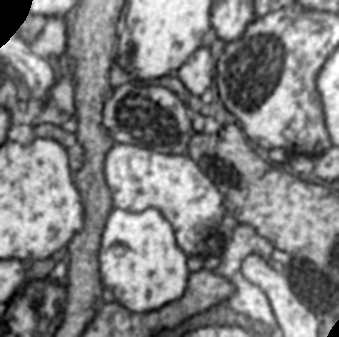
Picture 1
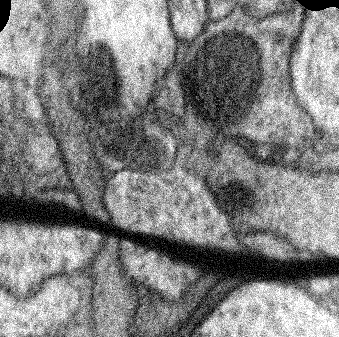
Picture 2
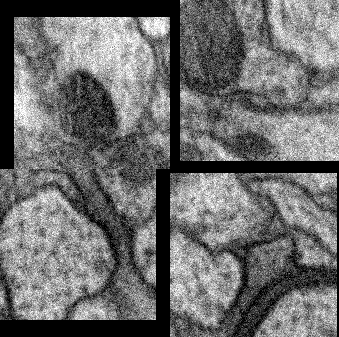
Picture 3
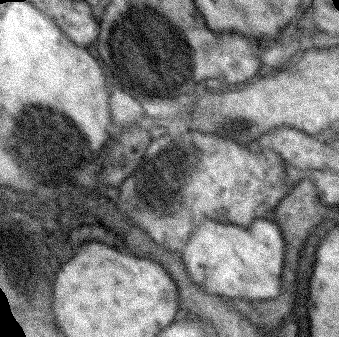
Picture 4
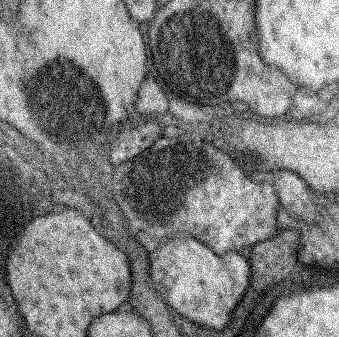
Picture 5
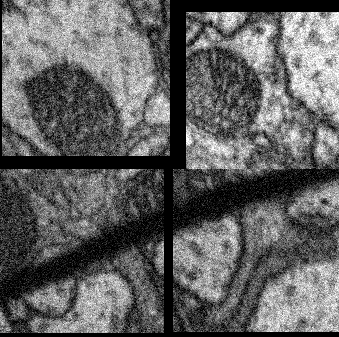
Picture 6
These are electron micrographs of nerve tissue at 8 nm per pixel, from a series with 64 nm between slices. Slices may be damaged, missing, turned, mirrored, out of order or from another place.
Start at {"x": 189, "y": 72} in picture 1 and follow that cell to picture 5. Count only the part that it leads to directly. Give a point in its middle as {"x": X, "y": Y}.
{"x": 151, "y": 99}

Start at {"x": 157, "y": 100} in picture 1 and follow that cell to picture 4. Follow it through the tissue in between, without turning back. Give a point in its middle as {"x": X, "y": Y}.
{"x": 123, "y": 160}

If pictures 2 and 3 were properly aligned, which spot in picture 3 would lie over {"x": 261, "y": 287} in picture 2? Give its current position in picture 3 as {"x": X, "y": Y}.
{"x": 293, "y": 295}

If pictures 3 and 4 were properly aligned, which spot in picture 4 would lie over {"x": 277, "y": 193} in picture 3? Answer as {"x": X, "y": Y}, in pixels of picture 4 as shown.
{"x": 280, "y": 145}

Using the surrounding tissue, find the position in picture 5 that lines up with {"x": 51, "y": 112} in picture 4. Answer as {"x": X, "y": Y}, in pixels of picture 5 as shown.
{"x": 82, "y": 71}

